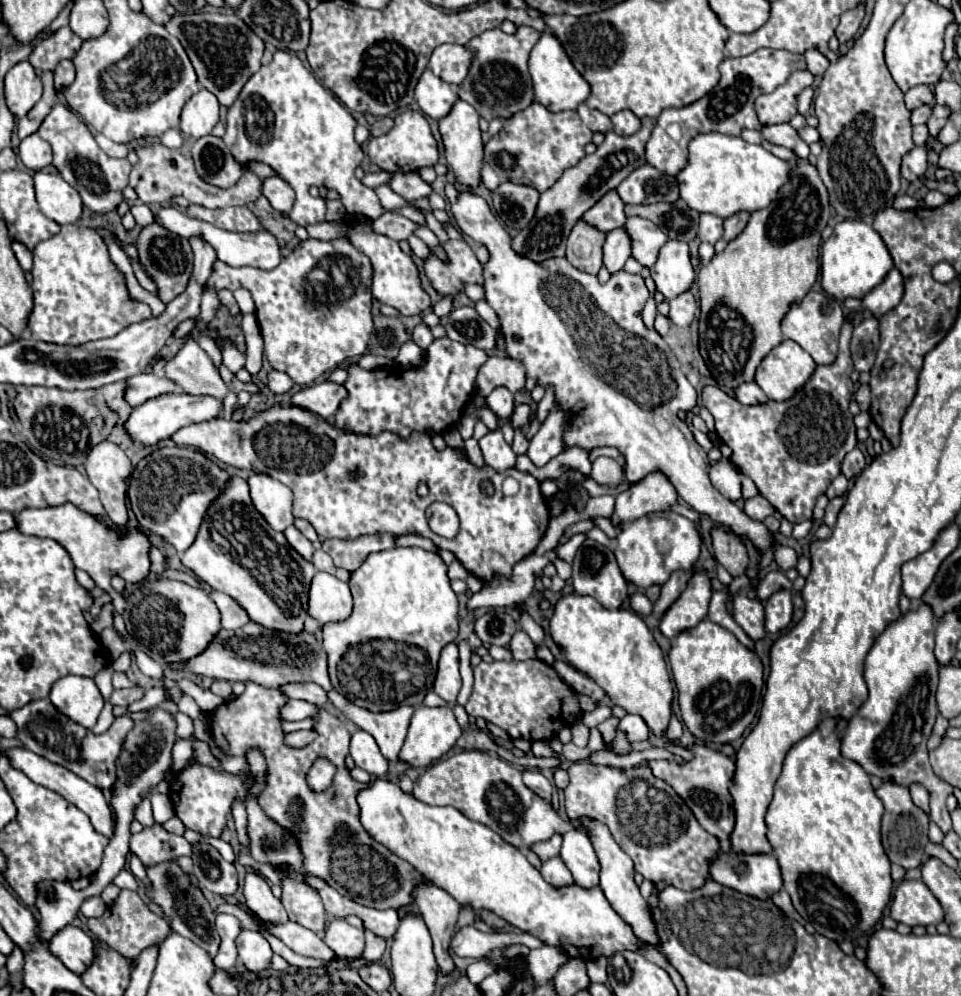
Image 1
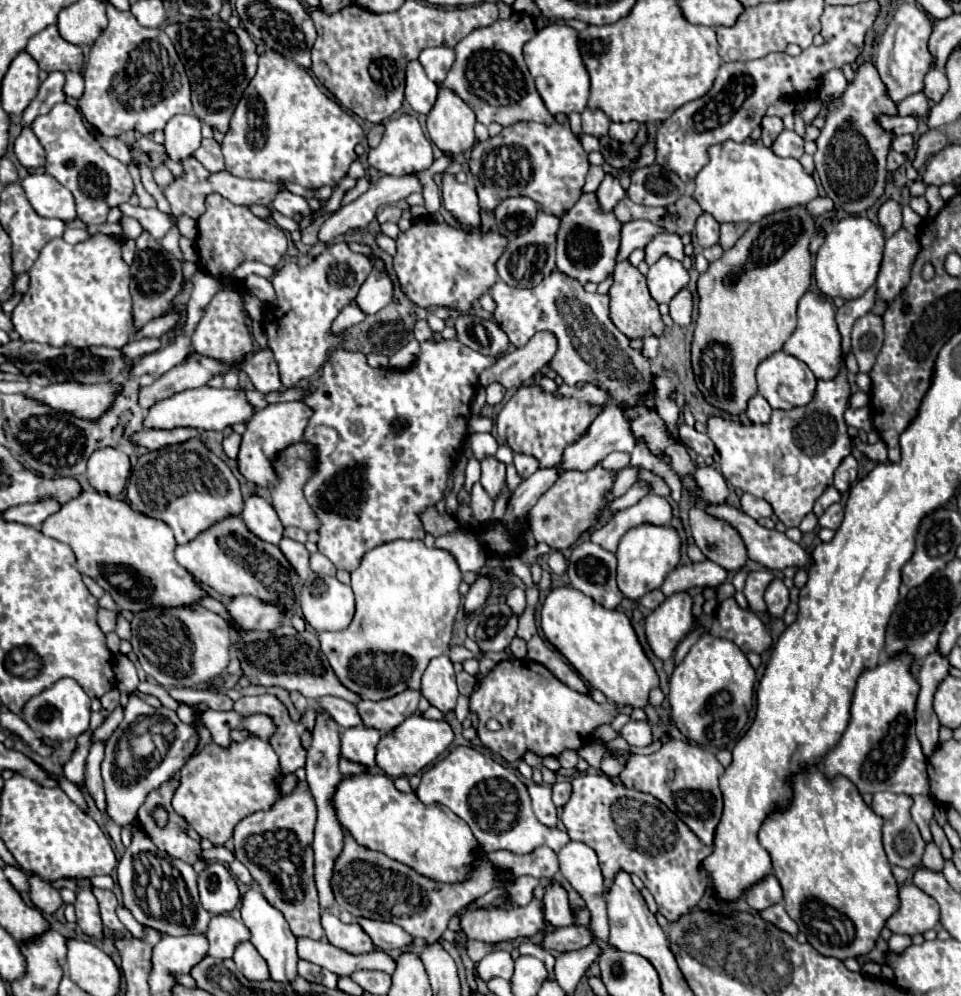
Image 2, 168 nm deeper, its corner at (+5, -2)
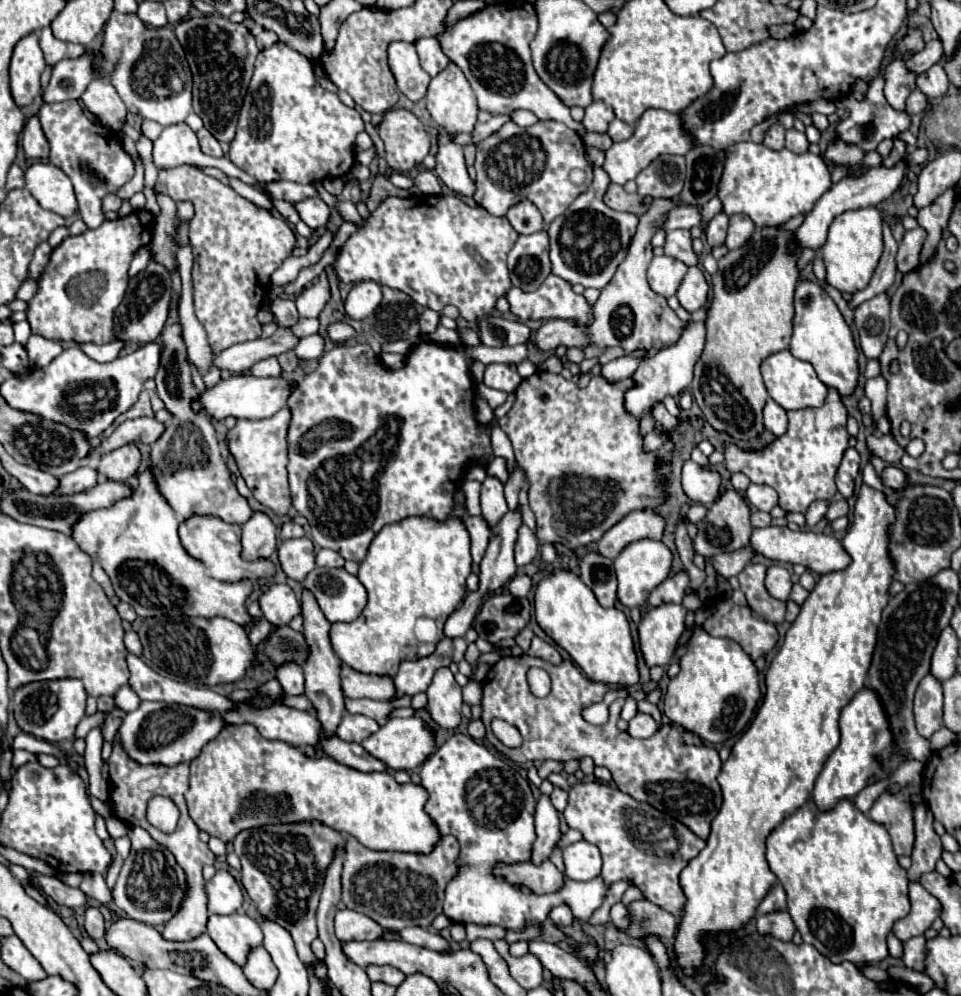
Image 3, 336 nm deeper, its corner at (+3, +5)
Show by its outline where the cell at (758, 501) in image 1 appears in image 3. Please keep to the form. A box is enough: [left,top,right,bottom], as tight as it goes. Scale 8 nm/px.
[746,485,778,511]

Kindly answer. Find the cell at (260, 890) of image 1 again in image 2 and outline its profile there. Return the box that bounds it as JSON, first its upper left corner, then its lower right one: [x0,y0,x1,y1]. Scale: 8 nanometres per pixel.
[240,888,298,980]

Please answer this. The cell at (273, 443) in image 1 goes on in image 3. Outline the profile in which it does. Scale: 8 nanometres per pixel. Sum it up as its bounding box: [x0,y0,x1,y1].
[90,417,164,461]

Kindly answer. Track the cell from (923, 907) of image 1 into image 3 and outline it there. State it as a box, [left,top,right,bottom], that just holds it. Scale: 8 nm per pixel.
[894,883,940,941]

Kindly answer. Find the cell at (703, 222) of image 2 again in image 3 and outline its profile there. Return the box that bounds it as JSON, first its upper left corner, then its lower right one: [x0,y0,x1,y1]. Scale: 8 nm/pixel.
[706,213,728,247]

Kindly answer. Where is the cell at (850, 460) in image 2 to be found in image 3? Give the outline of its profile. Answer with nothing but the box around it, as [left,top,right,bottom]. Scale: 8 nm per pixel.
[836,449,860,499]

